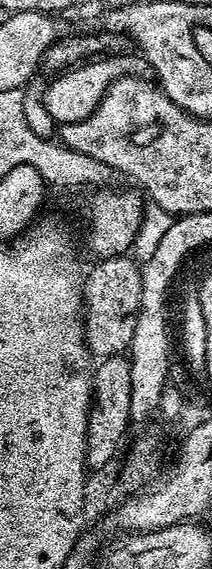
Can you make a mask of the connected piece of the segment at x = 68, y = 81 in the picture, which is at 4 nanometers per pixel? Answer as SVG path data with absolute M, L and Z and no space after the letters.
M131 52L132 54L116 53L100 56L71 67L49 81L45 94L45 106L49 116L57 125L77 123L78 120L86 119L101 102L102 96L105 95L110 84L119 79L136 78L147 82L155 81L154 66L146 60L144 55L138 52Z

